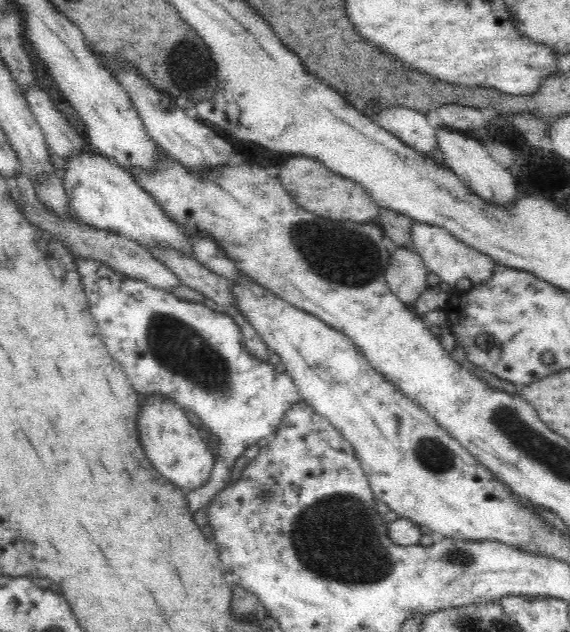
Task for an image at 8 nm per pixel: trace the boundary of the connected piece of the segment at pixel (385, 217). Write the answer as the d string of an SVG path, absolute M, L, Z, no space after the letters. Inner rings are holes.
M379 208L374 222L380 225L386 239L394 243L397 248L410 250L414 248L411 233L412 219L388 208Z

